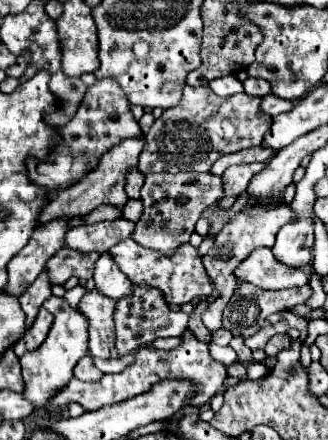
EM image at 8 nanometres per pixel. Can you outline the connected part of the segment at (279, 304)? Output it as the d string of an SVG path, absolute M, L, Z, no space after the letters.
M240 282L236 294L232 296L232 300L226 304L224 312L222 312L222 328L230 330L234 336L242 336L242 338L250 338L252 334L256 334L256 330L260 330L260 326L264 326L264 320L274 314L274 312L282 312L282 310L290 310L292 306L306 302L312 296L312 288L306 284L302 288L290 288L290 290L260 290L258 286L248 286L246 282Z

